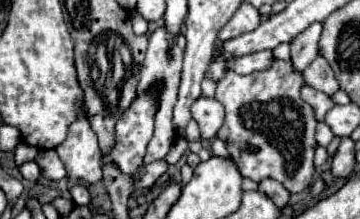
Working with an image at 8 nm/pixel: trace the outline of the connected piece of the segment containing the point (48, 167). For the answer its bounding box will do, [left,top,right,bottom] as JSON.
[35,150,65,180]

